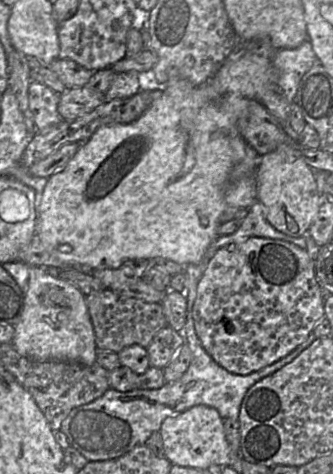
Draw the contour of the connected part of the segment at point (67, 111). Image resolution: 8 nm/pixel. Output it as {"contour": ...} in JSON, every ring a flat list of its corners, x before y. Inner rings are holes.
{"contour":[[81,86,60,94,58,112,64,120,74,120,105,102,105,93]]}

